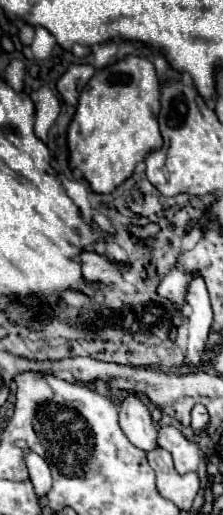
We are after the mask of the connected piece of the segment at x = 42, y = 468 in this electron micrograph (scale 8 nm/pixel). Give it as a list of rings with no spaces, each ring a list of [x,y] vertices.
[[[26,452],[26,466],[28,466],[30,480],[34,484],[34,490],[36,490],[38,498],[46,496],[46,492],[52,486],[52,482],[48,482],[48,464],[38,454]]]

